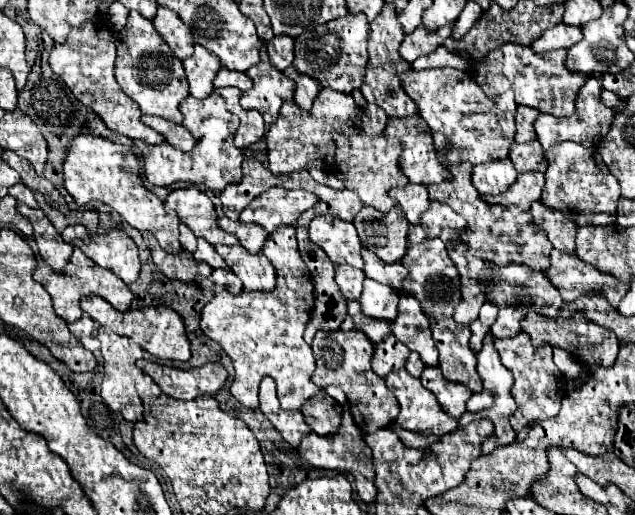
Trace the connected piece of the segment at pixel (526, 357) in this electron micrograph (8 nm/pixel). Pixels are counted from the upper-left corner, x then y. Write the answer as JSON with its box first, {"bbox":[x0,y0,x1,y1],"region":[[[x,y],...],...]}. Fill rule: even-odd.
{"bbox":[495,332,567,432],"region":[[[519,332],[515,338],[495,340],[495,348],[499,350],[503,366],[515,376],[515,384],[511,388],[511,394],[517,402],[517,412],[511,416],[513,430],[517,432],[535,420],[553,418],[559,412],[567,382],[565,382],[563,374],[559,374],[559,368],[553,362],[551,346],[539,346],[539,348],[531,346],[531,338],[527,338],[527,334],[523,334],[523,332]]]}

